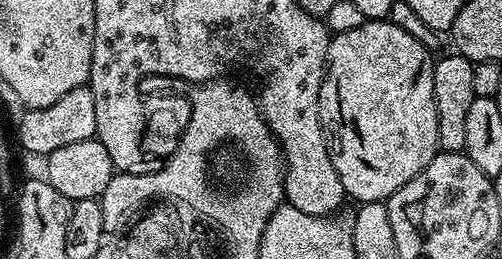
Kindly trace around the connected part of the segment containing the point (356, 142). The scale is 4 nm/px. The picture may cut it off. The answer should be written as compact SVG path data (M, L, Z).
M365 19L354 31L341 31L332 36L319 92L319 118L333 167L350 200L352 197L355 203L386 202L434 159L439 149L437 107L433 99L434 70L435 61L428 49L390 19Z

